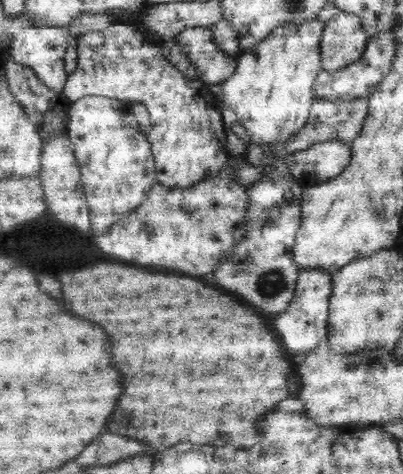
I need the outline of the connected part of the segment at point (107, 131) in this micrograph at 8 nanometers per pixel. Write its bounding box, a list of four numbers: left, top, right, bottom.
[67,96,156,236]

